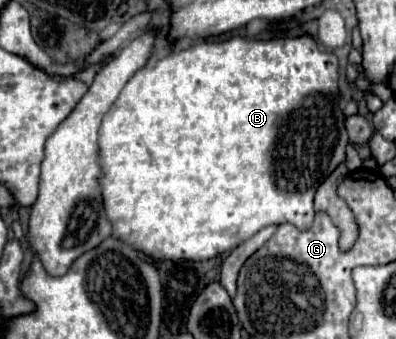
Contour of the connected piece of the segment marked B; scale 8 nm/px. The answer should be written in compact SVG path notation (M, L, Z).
M234 35L220 43L200 43L182 51L172 51L154 67L138 69L120 91L118 99L104 115L100 127L100 165L102 165L102 195L104 209L114 227L112 235L134 245L138 251L158 259L188 259L204 261L216 253L232 251L244 239L256 235L272 223L292 223L298 229L308 229L314 219L314 193L320 183L346 159L348 135L344 129L344 113L336 105L338 97L338 59L332 51L320 51L312 35L274 37L268 41L244 39Z

